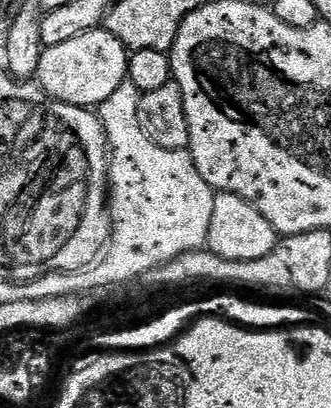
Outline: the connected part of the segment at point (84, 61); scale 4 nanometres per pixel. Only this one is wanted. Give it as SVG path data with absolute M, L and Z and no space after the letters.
M105 28L89 30L80 36L75 36L72 40L67 40L64 44L47 46L40 56L40 68L36 75L36 81L51 98L57 102L66 102L70 106L85 106L87 108L97 108L101 106L120 84L127 81L126 63L128 61L128 47L116 36L112 36Z

